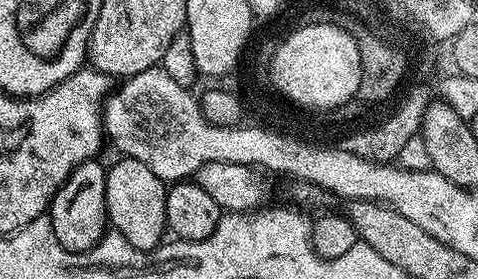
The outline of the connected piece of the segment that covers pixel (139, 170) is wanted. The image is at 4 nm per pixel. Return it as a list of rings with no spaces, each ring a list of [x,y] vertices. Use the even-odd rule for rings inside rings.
[[[118,157],[115,160],[115,163],[111,162],[106,169],[106,217],[109,226],[123,239],[126,239],[135,252],[153,252],[159,246],[157,243],[161,241],[162,234],[165,236],[168,231],[166,225],[167,184],[160,177],[156,177],[156,173],[152,173],[152,169],[144,165],[144,161],[125,157]]]

